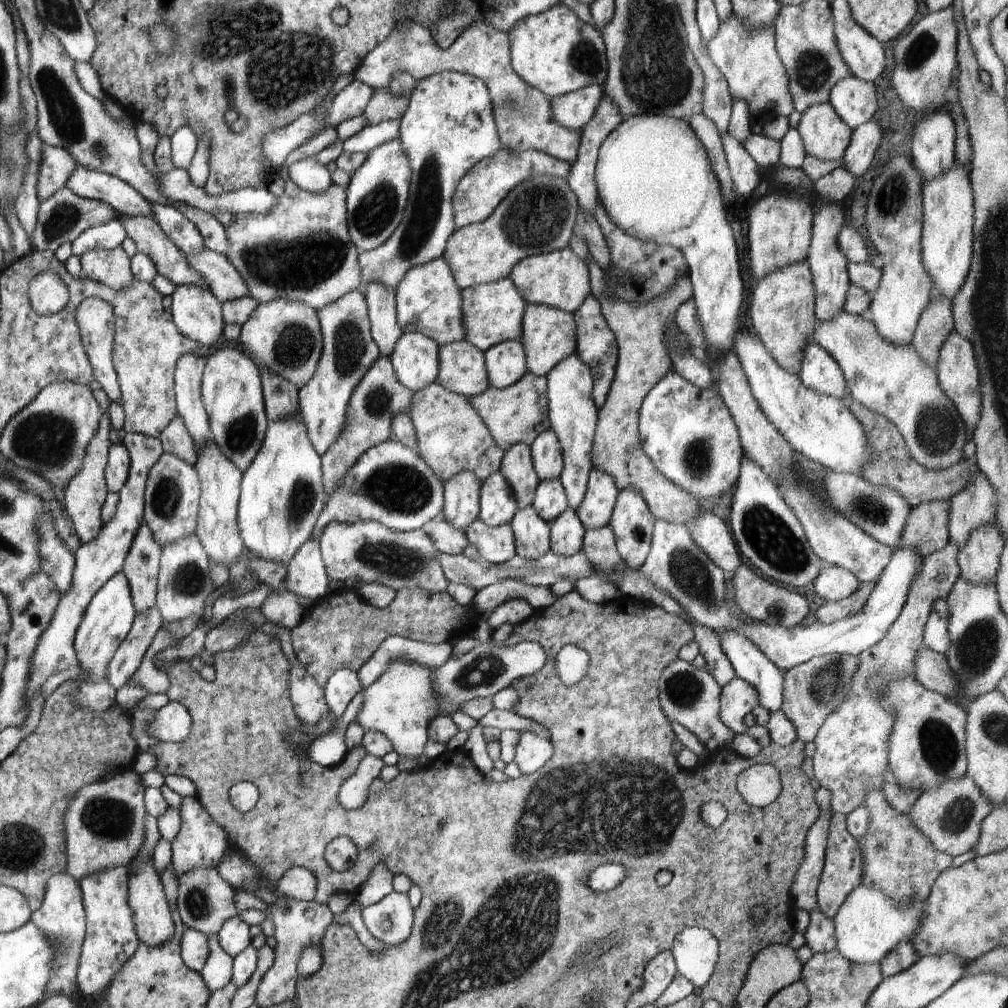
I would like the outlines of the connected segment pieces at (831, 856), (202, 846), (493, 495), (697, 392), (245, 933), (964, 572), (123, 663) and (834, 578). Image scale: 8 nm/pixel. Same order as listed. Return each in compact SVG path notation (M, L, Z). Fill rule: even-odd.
M834 813L830 820L827 848L822 873L816 890L818 908L824 916L834 919L840 906L848 898L848 894L854 888L861 885L861 851L859 842L849 834L846 825L847 816L841 813Z
M194 796L182 797L182 808L180 808L181 830L176 840L172 842L172 864L175 876L182 872L190 872L192 868L217 868L222 862L222 856L228 849L228 840L224 828L210 817L210 814L202 807L202 804Z
M496 472L482 483L480 490L480 514L486 526L509 524L518 511L518 502L510 484L502 472Z
M671 372L642 402L639 438L654 468L706 505L738 483L744 450L736 422L716 389L694 386Z
M238 913L230 916L222 924L222 930L217 935L218 941L222 950L232 959L248 948L248 944L252 941L249 930L249 925L240 918Z
M993 526L976 528L957 555L960 575L972 584L994 584L1005 539Z
M150 608L146 612L138 612L130 633L118 646L114 658L108 664L108 682L118 692L136 670L152 644L156 632L162 627L163 620L158 608Z
M824 565L820 570L820 576L817 576L809 590L830 603L848 598L858 590L858 586L860 582L852 572L838 566Z

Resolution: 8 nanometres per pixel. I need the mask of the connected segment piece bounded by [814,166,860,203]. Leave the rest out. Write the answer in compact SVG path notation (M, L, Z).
M840 166L840 168L832 170L830 174L822 176L820 180L814 183L814 188L816 188L816 194L820 198L841 203L850 194L856 182L860 182L856 176L852 176L844 166Z

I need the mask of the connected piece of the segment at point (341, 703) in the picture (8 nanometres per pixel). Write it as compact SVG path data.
M338 669L337 672L334 672L324 688L330 715L334 718L342 718L352 698L361 690L363 690L362 684L360 684L356 672L349 669Z

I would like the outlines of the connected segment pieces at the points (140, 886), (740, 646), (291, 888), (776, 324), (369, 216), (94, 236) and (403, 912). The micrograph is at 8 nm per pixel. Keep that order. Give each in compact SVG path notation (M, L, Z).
M153 860L150 862L140 862L136 868L129 870L128 866L128 904L132 910L132 919L136 926L136 936L140 943L154 948L154 946L162 946L164 942L168 942L174 932L176 926L171 916L169 903L166 902L162 882L156 868L153 866Z
M726 632L726 634L716 634L718 644L722 648L728 661L736 672L737 678L742 678L744 682L748 682L750 686L754 686L754 690L758 692L758 702L764 706L769 713L777 712L783 704L783 672L780 671L756 646L754 642L750 642L748 636L744 636L742 632Z
M303 867L290 868L276 886L283 896L294 900L314 901L317 892L317 882L314 872Z
M807 260L800 264L788 264L772 270L768 276L758 280L752 290L752 326L758 340L764 344L772 360L796 376L800 374L800 364L804 350L814 343L815 289Z
M399 137L380 144L367 156L366 162L352 174L346 196L348 230L358 252L371 252L392 236L402 221L410 189L410 160Z
M113 219L105 224L86 230L71 244L71 254L82 256L88 250L113 250L121 247L128 239L128 234L120 220Z
M393 891L371 906L359 906L364 925L375 938L388 947L400 947L408 940L415 922L415 910L407 894Z

